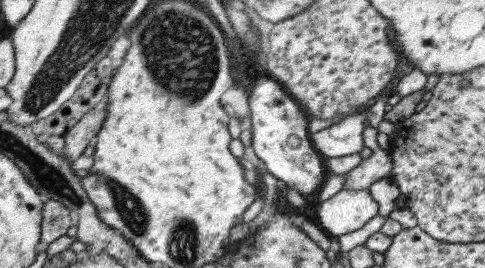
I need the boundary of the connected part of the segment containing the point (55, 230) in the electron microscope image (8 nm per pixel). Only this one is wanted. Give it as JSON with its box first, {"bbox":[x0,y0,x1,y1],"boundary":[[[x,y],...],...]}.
{"bbox":[41,199,72,247],"boundary":[[[50,199],[42,210],[41,244],[46,247],[60,236],[67,234],[72,226],[70,209],[63,203]]]}

